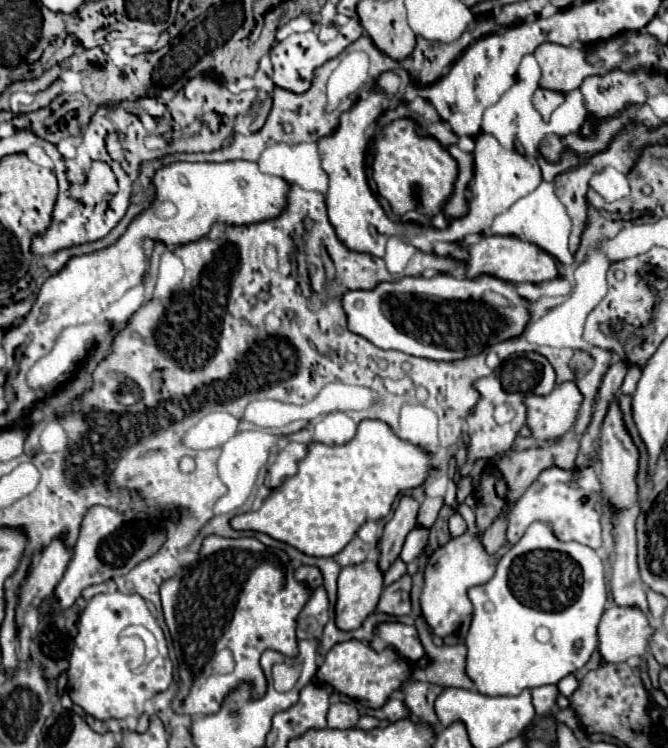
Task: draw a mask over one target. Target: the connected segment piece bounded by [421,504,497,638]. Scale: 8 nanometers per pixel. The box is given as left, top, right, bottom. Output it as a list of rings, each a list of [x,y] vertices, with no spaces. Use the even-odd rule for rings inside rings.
[[[461,504],[459,514],[467,522],[467,532],[459,538],[449,540],[445,546],[439,546],[427,560],[425,566],[425,584],[421,592],[421,612],[431,628],[431,632],[439,638],[445,636],[465,636],[471,622],[471,602],[467,598],[467,590],[477,584],[485,584],[495,574],[497,554],[489,554],[481,542],[481,530],[475,522],[475,512]]]

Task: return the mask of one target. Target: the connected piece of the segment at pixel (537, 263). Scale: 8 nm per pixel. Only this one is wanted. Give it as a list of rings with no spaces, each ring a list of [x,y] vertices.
[[[483,236],[479,244],[467,246],[469,252],[469,262],[467,262],[467,276],[495,276],[499,280],[507,282],[533,282],[541,284],[543,280],[557,278],[557,258],[551,256],[549,252],[541,250],[537,244],[525,242],[525,240],[515,240],[515,236]]]

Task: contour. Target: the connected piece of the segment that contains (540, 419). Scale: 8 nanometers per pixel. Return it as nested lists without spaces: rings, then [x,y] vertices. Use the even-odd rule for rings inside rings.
[[[573,382],[557,386],[549,396],[527,396],[527,426],[535,440],[557,440],[565,436],[577,418],[583,396]]]

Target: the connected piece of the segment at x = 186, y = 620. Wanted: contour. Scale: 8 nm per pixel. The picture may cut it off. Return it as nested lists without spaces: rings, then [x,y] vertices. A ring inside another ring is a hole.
[[[207,536],[199,552],[199,562],[191,566],[191,570],[183,570],[175,578],[161,584],[163,614],[165,614],[165,622],[169,626],[173,646],[179,658],[179,678],[181,678],[179,690],[171,706],[173,712],[189,714],[189,716],[213,714],[219,710],[225,694],[231,692],[239,682],[251,682],[253,696],[261,698],[265,694],[267,682],[259,668],[259,656],[267,648],[277,650],[285,656],[297,654],[295,624],[309,596],[311,592],[295,580],[289,556],[283,550],[267,548],[255,538],[233,540],[233,538],[221,538],[221,536]],[[223,648],[231,650],[235,658],[235,668],[229,674],[213,672],[215,656]]]

